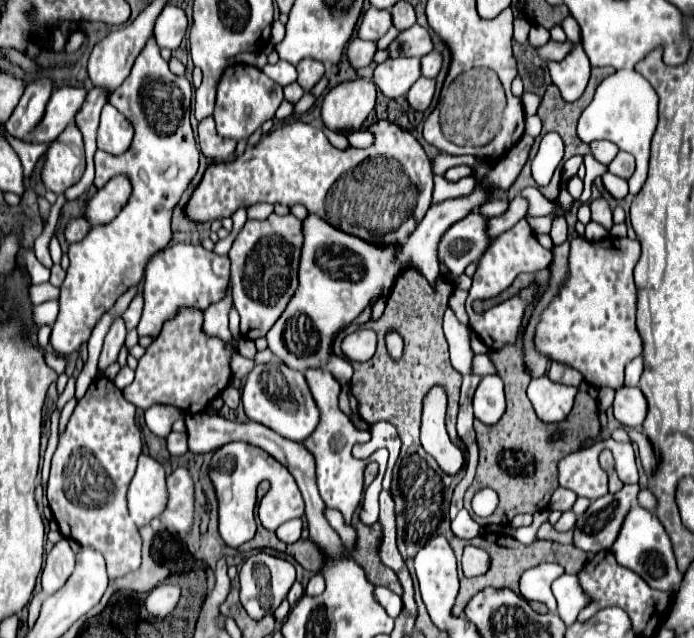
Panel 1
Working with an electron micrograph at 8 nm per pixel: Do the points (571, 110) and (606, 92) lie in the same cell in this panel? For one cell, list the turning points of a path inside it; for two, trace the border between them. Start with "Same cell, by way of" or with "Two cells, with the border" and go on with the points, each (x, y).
Two cells, with the border (584, 111), (588, 107), (588, 104), (592, 102), (596, 88), (598, 88), (600, 82), (604, 80), (604, 78), (611, 76), (616, 71)

